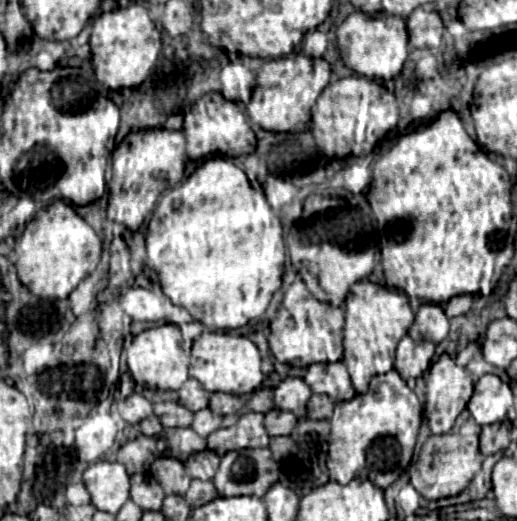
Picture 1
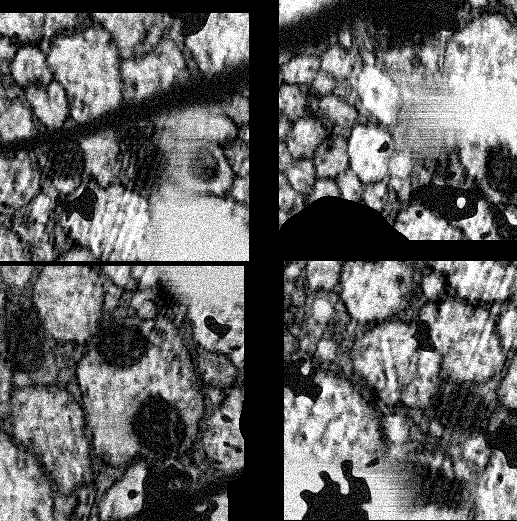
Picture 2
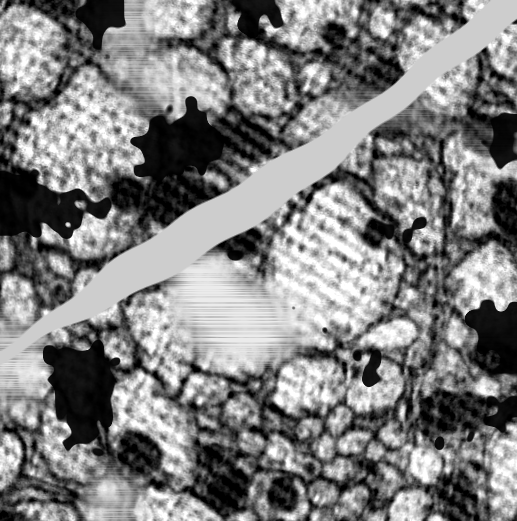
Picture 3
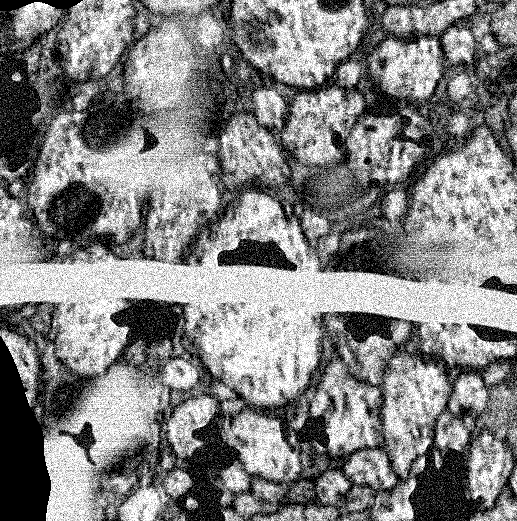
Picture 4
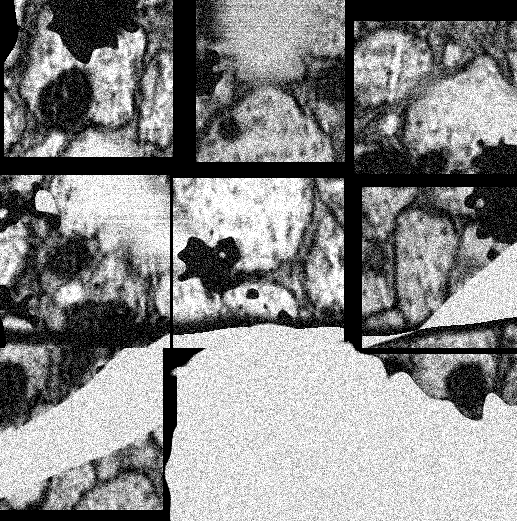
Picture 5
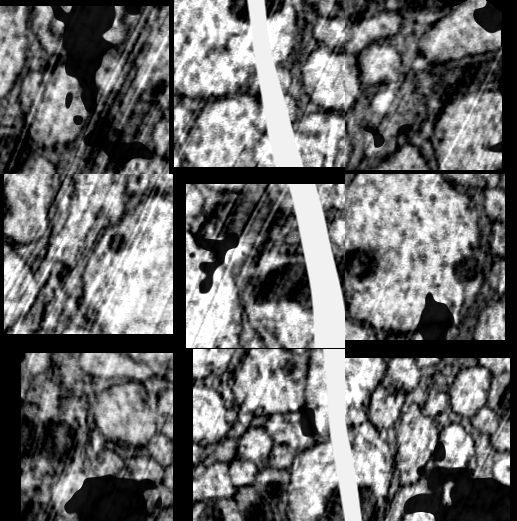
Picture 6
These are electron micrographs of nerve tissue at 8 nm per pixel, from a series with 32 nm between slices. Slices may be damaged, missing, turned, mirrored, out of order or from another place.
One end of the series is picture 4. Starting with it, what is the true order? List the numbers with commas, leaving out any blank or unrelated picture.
4, 2, 1, 6, 5, 3

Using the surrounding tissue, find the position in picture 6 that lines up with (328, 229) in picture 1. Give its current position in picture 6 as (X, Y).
(286, 286)

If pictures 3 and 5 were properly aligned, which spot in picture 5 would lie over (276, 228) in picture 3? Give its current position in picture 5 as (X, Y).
(328, 134)

